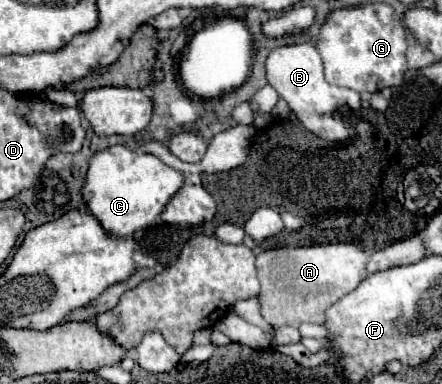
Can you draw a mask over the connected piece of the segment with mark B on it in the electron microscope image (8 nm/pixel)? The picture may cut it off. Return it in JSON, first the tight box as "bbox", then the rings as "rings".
{"bbox":[266,43,360,141],"rings":[[[292,43],[276,47],[266,61],[268,83],[278,91],[282,99],[288,101],[290,109],[298,121],[326,141],[344,141],[354,135],[354,123],[346,123],[346,115],[360,111],[360,93],[330,85],[322,73],[322,59],[312,43]]]}

